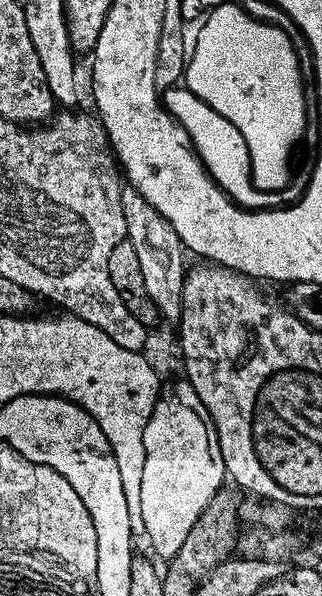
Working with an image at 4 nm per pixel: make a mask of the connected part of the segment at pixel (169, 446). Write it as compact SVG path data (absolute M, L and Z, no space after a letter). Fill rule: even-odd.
M188 381L182 383L170 383L158 392L158 400L152 409L152 417L144 429L144 478L140 485L140 509L144 513L145 538L150 539L156 554L162 561L168 561L176 553L180 553L180 545L188 541L188 533L192 533L192 525L208 509L212 497L223 490L227 482L224 457L220 453L220 441L216 433L216 425L204 409L204 401L192 389Z

